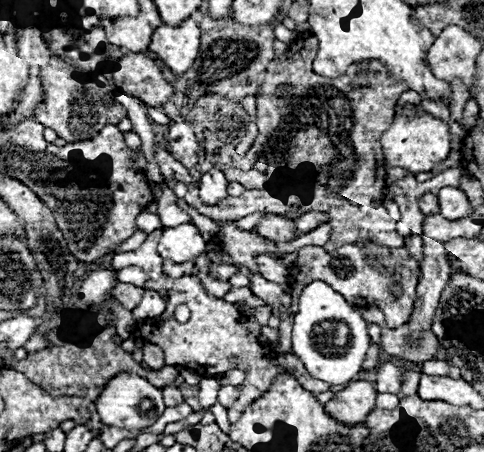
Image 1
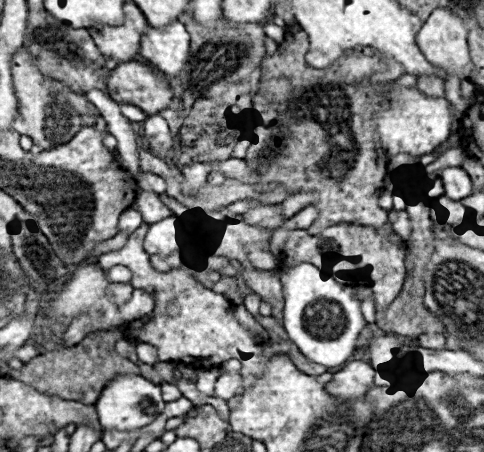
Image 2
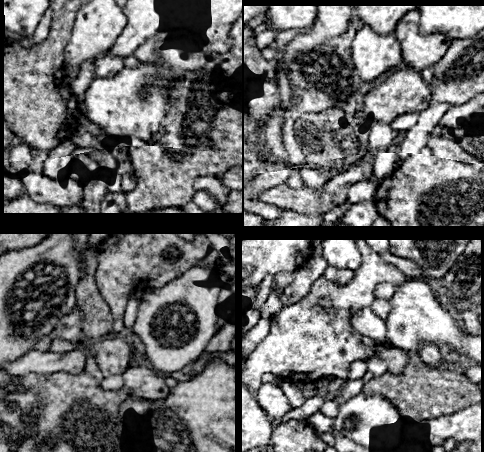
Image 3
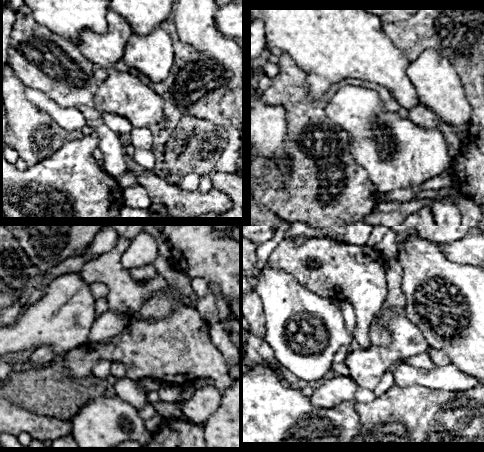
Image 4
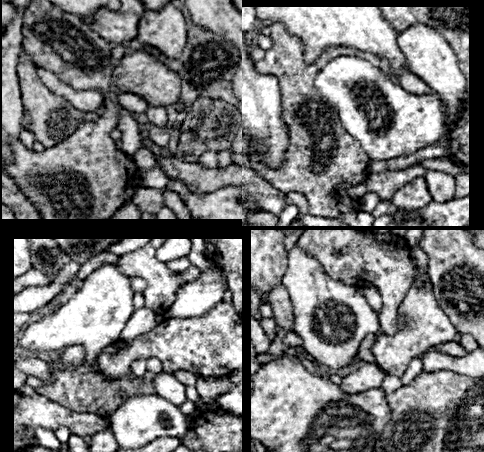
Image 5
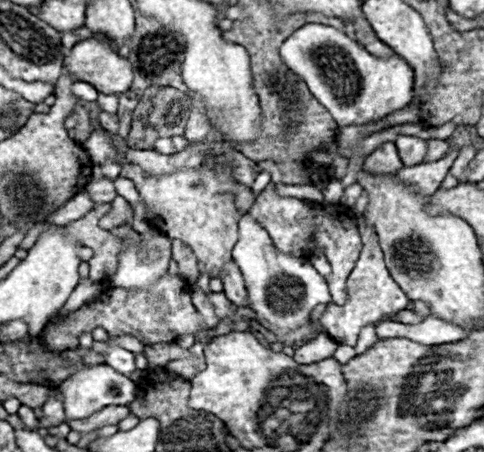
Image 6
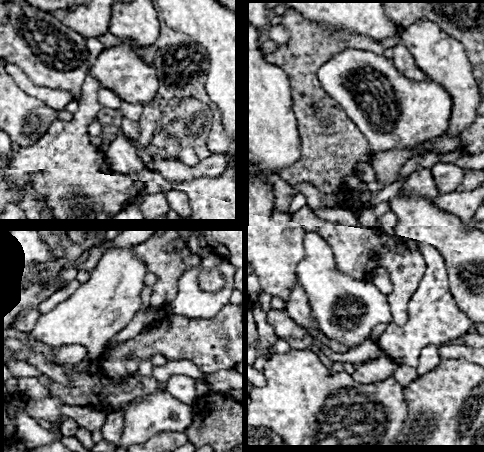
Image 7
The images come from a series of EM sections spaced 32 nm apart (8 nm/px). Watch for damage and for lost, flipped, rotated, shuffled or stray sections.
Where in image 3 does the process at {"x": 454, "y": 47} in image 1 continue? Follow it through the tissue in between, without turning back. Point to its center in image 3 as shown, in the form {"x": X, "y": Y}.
{"x": 98, "y": 22}

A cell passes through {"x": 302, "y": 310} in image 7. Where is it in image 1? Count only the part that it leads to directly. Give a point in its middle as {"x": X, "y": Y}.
{"x": 276, "y": 296}

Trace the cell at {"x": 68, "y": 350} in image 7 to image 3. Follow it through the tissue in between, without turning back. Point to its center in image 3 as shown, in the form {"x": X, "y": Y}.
{"x": 430, "y": 354}

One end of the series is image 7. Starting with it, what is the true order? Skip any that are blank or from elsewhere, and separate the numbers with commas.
7, 6, 5, 4, 3, 2, 1

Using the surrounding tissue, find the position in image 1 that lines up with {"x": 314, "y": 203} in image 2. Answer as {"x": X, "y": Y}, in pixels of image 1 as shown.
{"x": 332, "y": 220}

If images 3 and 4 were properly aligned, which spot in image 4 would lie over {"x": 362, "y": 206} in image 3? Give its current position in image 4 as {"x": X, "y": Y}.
{"x": 135, "y": 210}

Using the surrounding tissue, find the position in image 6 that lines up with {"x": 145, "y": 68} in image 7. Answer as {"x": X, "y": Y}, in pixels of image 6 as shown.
{"x": 121, "y": 59}

